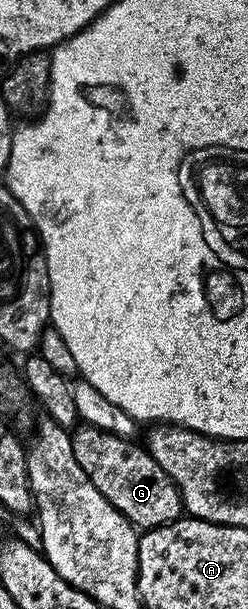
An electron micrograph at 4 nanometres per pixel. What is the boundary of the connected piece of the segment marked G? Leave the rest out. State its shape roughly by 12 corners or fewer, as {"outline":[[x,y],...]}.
{"outline":[[86,424],[80,469],[135,528],[183,514],[178,487],[139,442]]}

